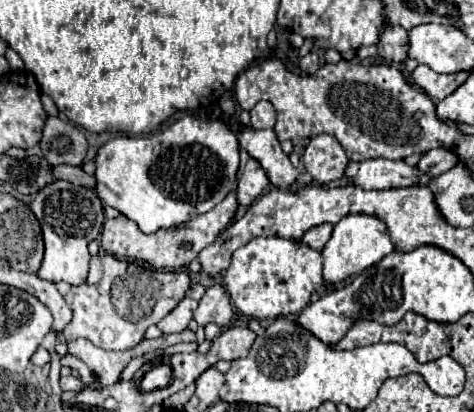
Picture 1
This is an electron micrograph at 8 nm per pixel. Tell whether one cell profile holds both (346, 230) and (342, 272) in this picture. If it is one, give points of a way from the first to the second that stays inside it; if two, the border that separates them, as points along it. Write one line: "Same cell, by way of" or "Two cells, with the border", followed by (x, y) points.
Same cell, by way of (337, 240), (335, 259)

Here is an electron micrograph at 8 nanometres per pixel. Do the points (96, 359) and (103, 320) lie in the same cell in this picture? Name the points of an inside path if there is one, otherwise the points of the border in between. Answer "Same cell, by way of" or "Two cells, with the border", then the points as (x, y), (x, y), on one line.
Two cells, with the border (67, 343), (78, 338), (87, 338), (101, 349), (122, 351), (136, 346), (145, 337)

